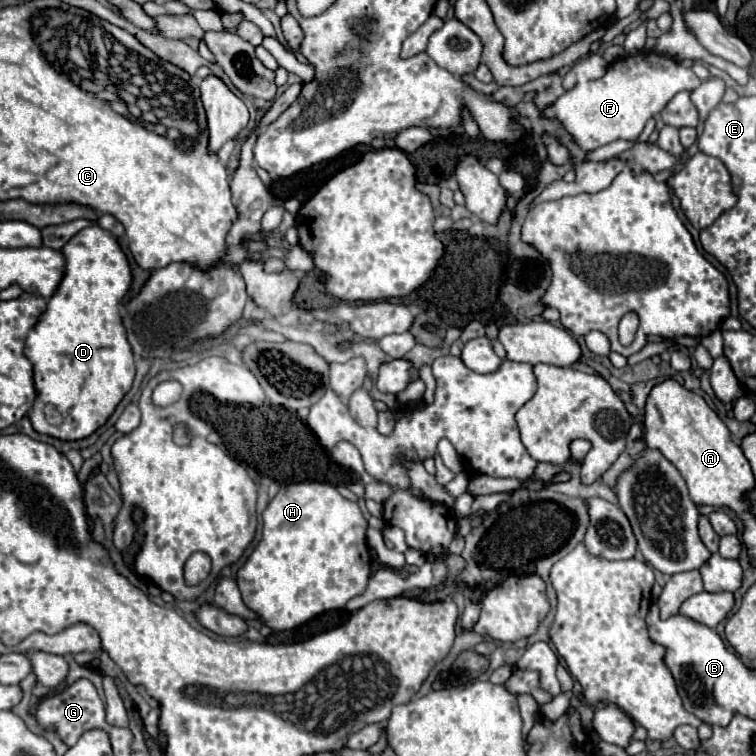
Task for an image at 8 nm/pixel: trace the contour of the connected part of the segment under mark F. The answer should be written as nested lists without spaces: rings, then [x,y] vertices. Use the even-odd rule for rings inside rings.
[[[653,51],[637,53],[615,61],[603,77],[577,83],[575,89],[565,91],[545,109],[545,115],[563,121],[563,127],[583,149],[597,149],[617,139],[635,141],[645,123],[661,113],[679,91],[693,91],[699,83],[699,77],[691,69],[681,67],[671,57]]]

